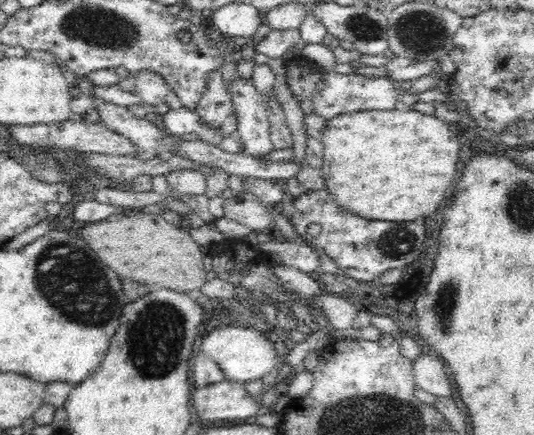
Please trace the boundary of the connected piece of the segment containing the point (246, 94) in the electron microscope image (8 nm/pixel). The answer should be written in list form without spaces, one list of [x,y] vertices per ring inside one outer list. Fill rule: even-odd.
[[[237,78],[226,87],[232,101],[234,115],[237,121],[236,131],[240,136],[244,153],[261,160],[274,150],[270,138],[270,123],[267,121],[270,113],[265,107],[263,96],[259,94],[255,84],[250,79]]]

